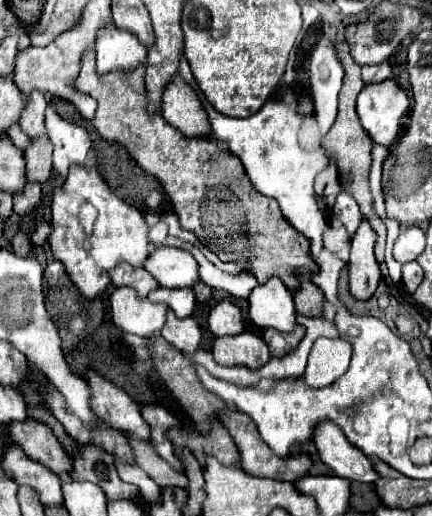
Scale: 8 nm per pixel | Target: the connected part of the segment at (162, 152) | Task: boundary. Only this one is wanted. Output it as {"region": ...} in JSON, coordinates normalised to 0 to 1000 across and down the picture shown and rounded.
{"region":[[[206,95],[197,99],[174,172],[225,196],[215,242],[229,262],[248,273],[280,277],[317,320],[373,355],[382,378],[400,393],[414,436],[451,452],[456,463],[512,506],[553,514],[600,548],[641,533],[674,564],[692,560],[688,529],[734,529],[738,514],[715,494],[715,463],[660,428],[637,386],[618,386],[581,359],[549,304],[512,297],[484,269],[433,269],[405,246],[382,238],[373,223],[340,223],[331,126],[299,145],[262,141],[225,153],[220,99]]]}

